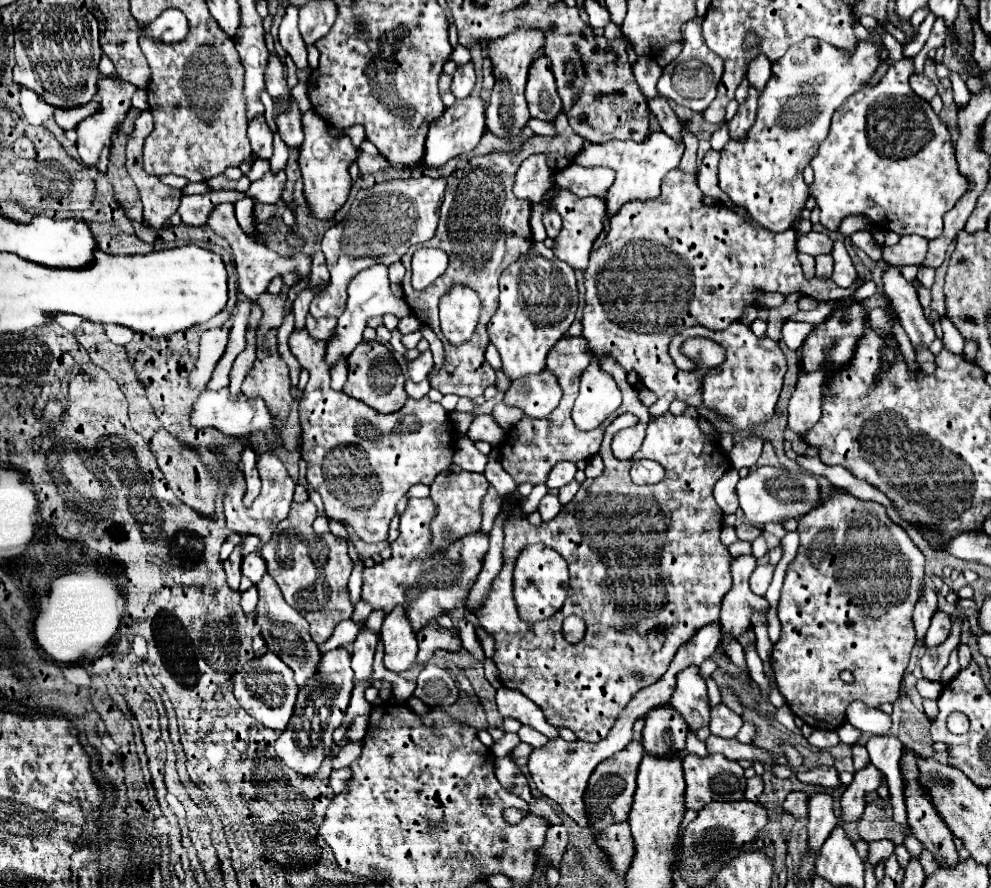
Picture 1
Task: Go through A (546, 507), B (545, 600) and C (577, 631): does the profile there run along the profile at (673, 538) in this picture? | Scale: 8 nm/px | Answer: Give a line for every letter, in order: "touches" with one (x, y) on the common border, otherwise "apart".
A: touches (554, 517)
B: touches (512, 582)
C: touches (562, 627)

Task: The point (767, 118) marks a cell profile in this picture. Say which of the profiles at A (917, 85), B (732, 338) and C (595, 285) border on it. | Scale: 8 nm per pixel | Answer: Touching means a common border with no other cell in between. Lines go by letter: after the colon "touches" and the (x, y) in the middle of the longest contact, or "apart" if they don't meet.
A: apart
B: apart
C: touches (768, 229)

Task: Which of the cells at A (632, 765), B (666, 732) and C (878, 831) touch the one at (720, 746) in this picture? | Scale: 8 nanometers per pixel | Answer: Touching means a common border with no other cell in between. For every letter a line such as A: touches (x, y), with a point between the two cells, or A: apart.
A: apart
B: apart
C: apart

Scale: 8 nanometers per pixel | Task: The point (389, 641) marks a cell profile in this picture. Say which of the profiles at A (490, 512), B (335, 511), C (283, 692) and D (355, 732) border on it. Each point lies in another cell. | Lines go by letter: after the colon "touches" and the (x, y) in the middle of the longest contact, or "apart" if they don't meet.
A: apart
B: apart
C: apart
D: apart

